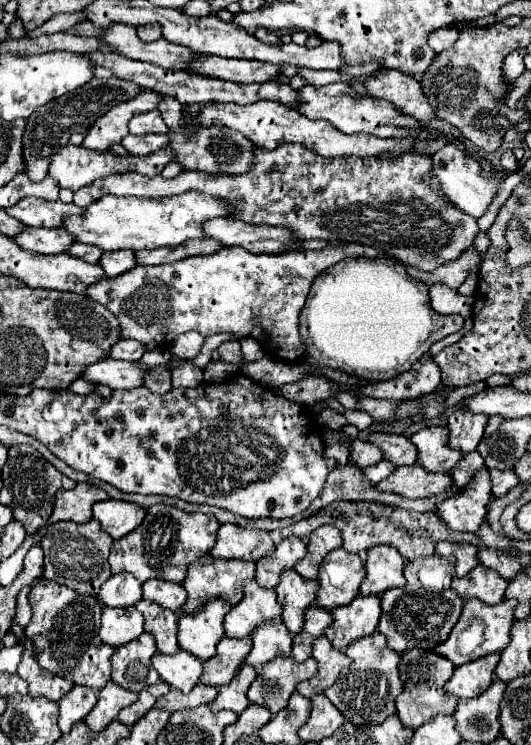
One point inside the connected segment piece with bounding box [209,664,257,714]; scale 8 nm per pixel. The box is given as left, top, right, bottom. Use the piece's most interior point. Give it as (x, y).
(233, 696)

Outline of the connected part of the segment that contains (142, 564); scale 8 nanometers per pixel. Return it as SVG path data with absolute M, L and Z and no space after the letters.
M155 504L147 510L141 526L137 526L131 534L113 540L109 554L111 574L129 572L141 584L151 578L161 578L181 584L187 576L189 564L211 552L217 530L219 530L219 522L215 520L215 516L187 514L175 506Z

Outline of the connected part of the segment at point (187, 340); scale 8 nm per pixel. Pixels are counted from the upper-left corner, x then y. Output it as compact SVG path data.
M185 332L185 334L181 334L179 338L175 339L173 348L171 345L170 352L173 352L177 358L191 360L191 358L195 358L199 354L203 342L205 342L205 338L201 334L197 334L197 332Z

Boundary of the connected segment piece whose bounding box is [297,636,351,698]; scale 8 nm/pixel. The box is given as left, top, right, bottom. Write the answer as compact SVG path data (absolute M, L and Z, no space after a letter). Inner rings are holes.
M325 636L313 642L313 658L319 664L317 674L297 686L297 692L307 698L311 698L313 694L321 694L325 688L329 688L337 680L339 672L351 664L351 660L341 650L333 648Z

